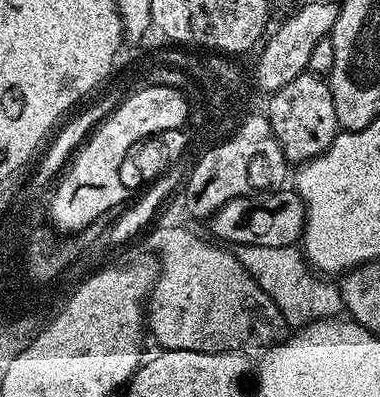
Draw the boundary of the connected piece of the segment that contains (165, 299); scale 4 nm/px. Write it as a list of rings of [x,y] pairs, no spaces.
[[[160,228],[153,234],[152,248],[160,259],[160,277],[157,280],[155,277],[150,288],[152,308],[150,304],[146,328],[151,339],[153,336],[164,350],[199,352],[234,352],[247,349],[247,344],[271,346],[277,343],[286,332],[286,323],[278,306],[227,247],[211,243],[207,244],[202,237],[184,228]]]

